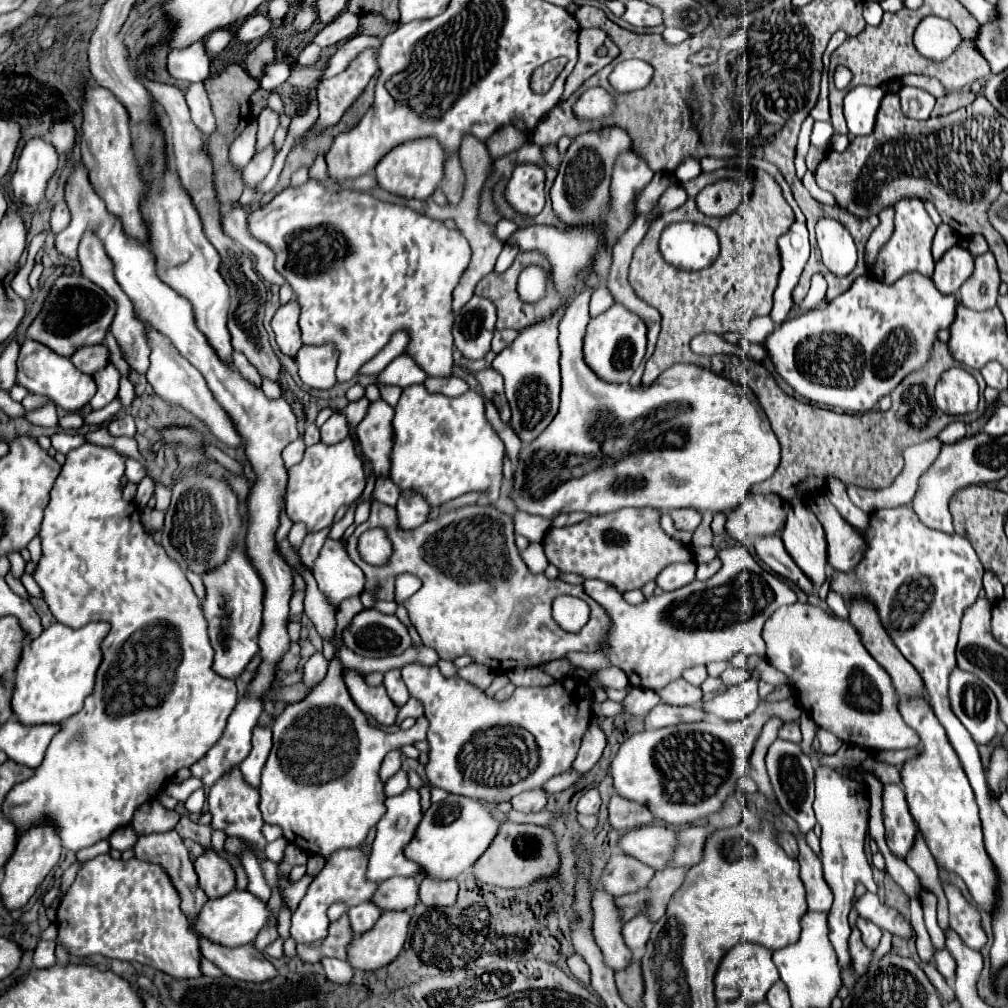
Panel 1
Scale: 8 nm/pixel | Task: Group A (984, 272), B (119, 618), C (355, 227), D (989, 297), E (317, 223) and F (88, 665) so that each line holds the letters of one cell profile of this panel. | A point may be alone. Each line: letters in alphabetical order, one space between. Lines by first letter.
A D
B
C E
F

